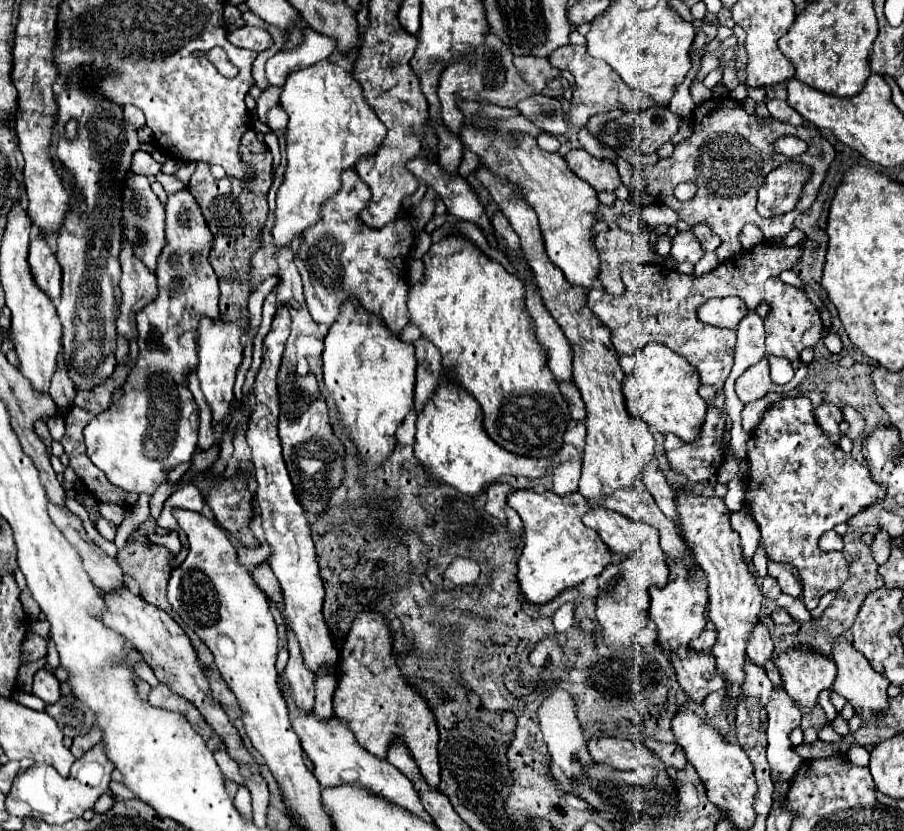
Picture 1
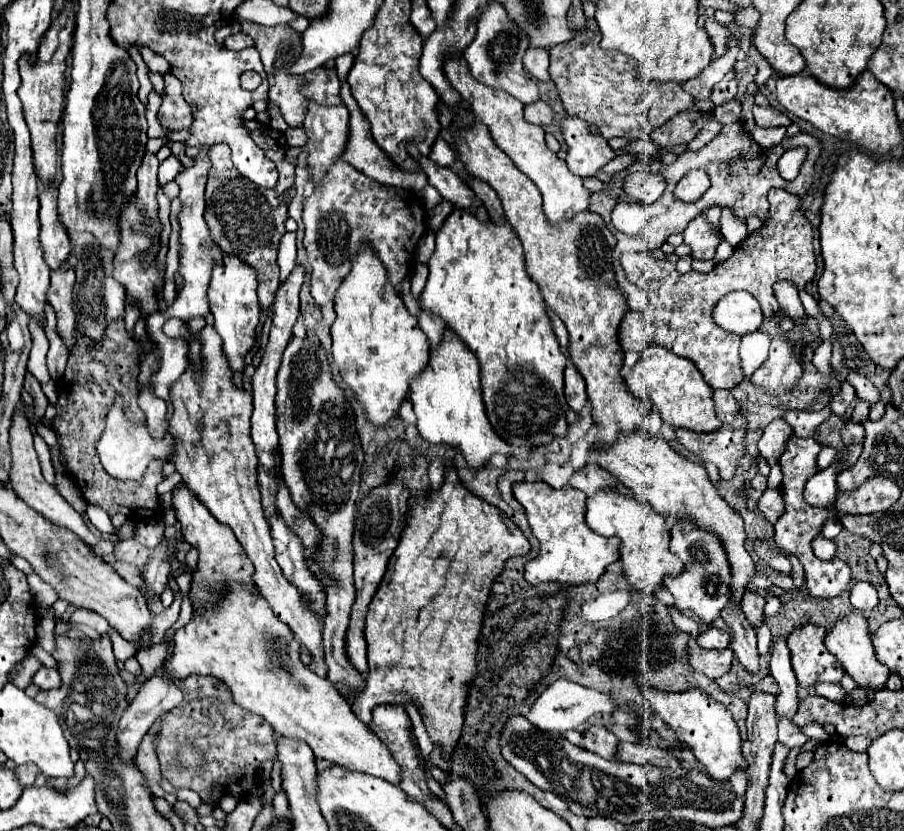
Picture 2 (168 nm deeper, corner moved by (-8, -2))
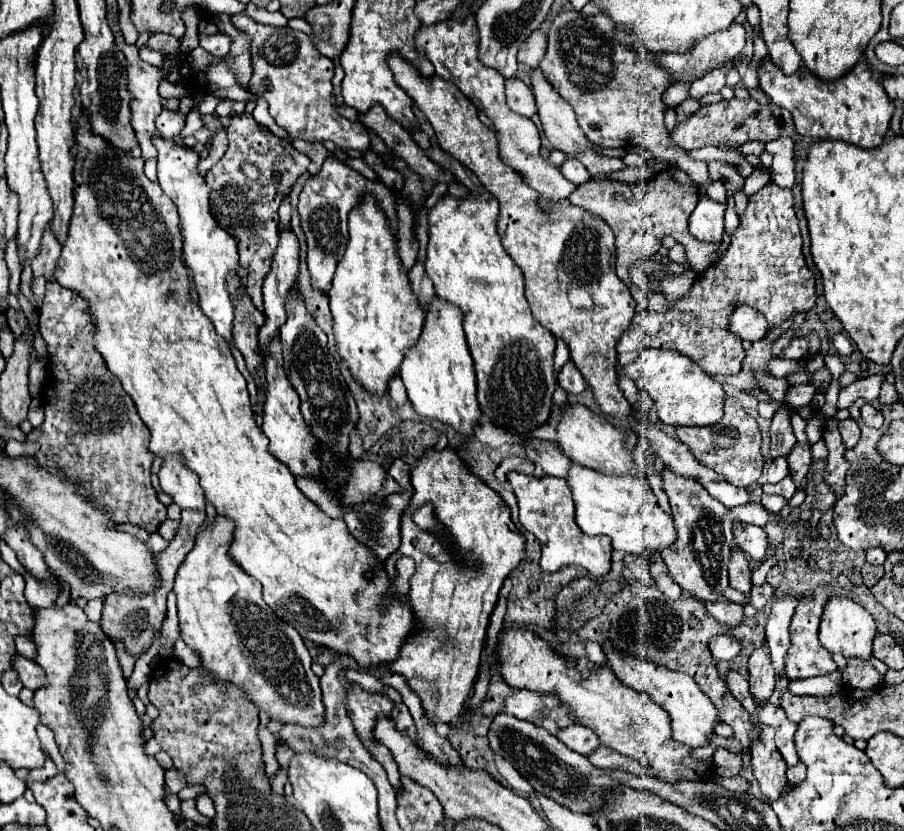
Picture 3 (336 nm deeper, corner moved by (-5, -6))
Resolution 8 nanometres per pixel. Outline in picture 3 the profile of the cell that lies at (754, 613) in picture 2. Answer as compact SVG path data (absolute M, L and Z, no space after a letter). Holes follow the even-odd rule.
M737 548L731 550L729 584L731 584L731 588L743 592L745 596L747 596L747 590L751 590L751 570L749 570L745 554L741 550L737 550Z

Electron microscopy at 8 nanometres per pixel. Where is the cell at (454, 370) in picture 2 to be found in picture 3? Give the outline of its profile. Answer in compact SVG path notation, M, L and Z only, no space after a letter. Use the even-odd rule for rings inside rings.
M433 296L419 340L405 350L403 362L399 366L399 376L407 388L409 400L421 416L447 422L461 434L469 436L479 422L481 410L475 398L477 382L473 374L473 358L469 356L461 322L463 312L459 308L439 296Z

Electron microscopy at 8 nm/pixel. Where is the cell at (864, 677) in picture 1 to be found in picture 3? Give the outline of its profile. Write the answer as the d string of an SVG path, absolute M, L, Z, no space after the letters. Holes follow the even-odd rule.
M831 596L823 608L823 616L821 616L821 630L819 630L819 640L821 644L831 652L841 652L845 658L855 656L861 660L869 660L873 656L871 652L871 644L873 638L877 634L873 616L857 602L853 602L851 598L845 596Z

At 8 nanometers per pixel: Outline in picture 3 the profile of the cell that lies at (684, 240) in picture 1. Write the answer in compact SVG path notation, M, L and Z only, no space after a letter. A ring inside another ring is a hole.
M701 198L689 220L689 232L703 242L721 242L725 204Z

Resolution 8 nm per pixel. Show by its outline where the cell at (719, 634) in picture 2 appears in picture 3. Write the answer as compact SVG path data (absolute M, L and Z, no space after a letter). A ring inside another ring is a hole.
M721 634L709 642L709 648L711 648L711 654L715 660L731 660L741 652L741 640Z

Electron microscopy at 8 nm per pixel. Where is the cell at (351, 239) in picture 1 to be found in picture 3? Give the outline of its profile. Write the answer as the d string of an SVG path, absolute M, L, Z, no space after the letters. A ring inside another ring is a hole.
M335 158L325 160L323 168L305 182L305 186L299 194L299 206L297 208L299 208L301 226L303 226L303 232L307 236L307 246L309 246L307 264L309 264L309 270L311 270L311 282L317 290L329 290L331 288L335 266L345 252L345 244L349 242L347 214L351 212L351 208L355 208L361 202L361 198L365 194L375 196L377 204L383 208L383 212L389 218L393 234L397 234L395 196L383 182L371 182L371 180L363 178L359 172L355 172L349 166L335 160Z

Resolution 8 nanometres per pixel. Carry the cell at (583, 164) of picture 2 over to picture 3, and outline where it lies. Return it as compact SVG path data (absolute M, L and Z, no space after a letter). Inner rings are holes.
M539 68L531 72L531 88L543 134L549 140L549 144L557 150L563 150L569 156L573 156L577 150L589 150L591 142L583 138L583 130L579 130L573 108L545 80Z

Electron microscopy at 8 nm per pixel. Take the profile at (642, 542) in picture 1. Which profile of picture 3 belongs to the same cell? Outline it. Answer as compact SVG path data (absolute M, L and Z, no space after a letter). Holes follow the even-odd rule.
M571 462L567 486L571 488L575 500L579 528L589 536L593 534L609 536L615 550L651 558L655 550L661 550L665 546L671 546L671 542L675 542L673 518L659 508L657 498L651 492L651 486L643 472L609 476Z

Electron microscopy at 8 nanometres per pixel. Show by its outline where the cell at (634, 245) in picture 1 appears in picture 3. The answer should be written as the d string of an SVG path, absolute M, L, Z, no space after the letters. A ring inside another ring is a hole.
M671 166L669 170L657 174L651 182L643 184L625 184L617 180L599 180L599 182L585 182L581 184L573 194L571 202L589 210L591 214L603 218L609 228L615 234L615 256L617 256L617 276L625 278L623 282L631 290L635 302L637 302L637 312L643 312L647 308L647 294L633 284L633 280L625 274L619 274L621 268L629 268L635 260L653 256L661 248L661 238L663 236L673 236L679 244L683 244L687 262L691 270L697 274L703 273L712 264L711 255L720 245L706 243L693 238L689 233L689 216L697 205L697 186L679 170L677 166ZM617 194L623 194L625 200L617 200Z

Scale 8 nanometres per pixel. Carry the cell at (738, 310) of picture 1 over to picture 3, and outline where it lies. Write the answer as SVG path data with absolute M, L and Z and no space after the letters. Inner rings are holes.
M739 306L735 314L731 316L729 330L739 336L741 340L761 340L767 330L767 320L757 310L751 310L749 306Z

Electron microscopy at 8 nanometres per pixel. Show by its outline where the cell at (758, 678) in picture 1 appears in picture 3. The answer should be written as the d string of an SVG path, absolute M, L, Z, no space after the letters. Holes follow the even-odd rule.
M717 598L715 602L705 602L705 608L717 618L717 622L727 624L729 628L735 628L743 620L743 608L735 602L729 602L727 598Z

